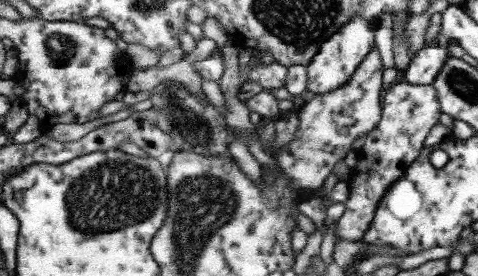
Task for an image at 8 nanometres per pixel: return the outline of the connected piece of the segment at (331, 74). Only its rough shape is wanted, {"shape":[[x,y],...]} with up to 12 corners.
{"shape":[[354,16],[322,42],[308,90],[342,88],[372,52],[374,20]]}

